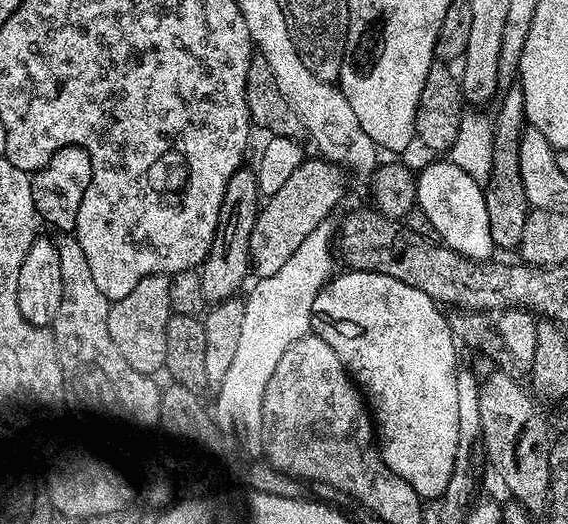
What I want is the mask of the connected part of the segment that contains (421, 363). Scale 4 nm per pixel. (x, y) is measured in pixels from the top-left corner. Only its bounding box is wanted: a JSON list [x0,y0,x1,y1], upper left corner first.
[311,269,460,500]

